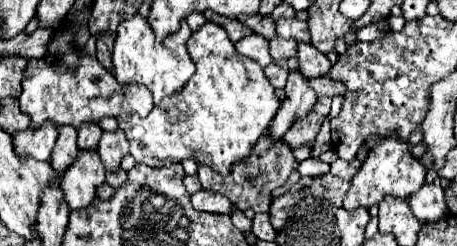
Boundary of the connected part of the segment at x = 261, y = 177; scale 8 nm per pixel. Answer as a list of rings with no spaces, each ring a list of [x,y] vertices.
[[[265,132],[265,136],[261,136],[261,140],[257,142],[257,148],[253,148],[253,156],[249,156],[249,160],[241,160],[241,164],[233,164],[233,172],[229,172],[229,176],[217,176],[217,172],[213,172],[211,168],[205,168],[205,164],[199,164],[197,176],[205,190],[227,196],[233,204],[237,204],[239,210],[251,208],[255,212],[269,212],[269,204],[273,200],[271,190],[283,186],[289,174],[297,170],[297,166],[299,162],[295,160],[291,148],[285,142],[269,144],[269,132]]]

